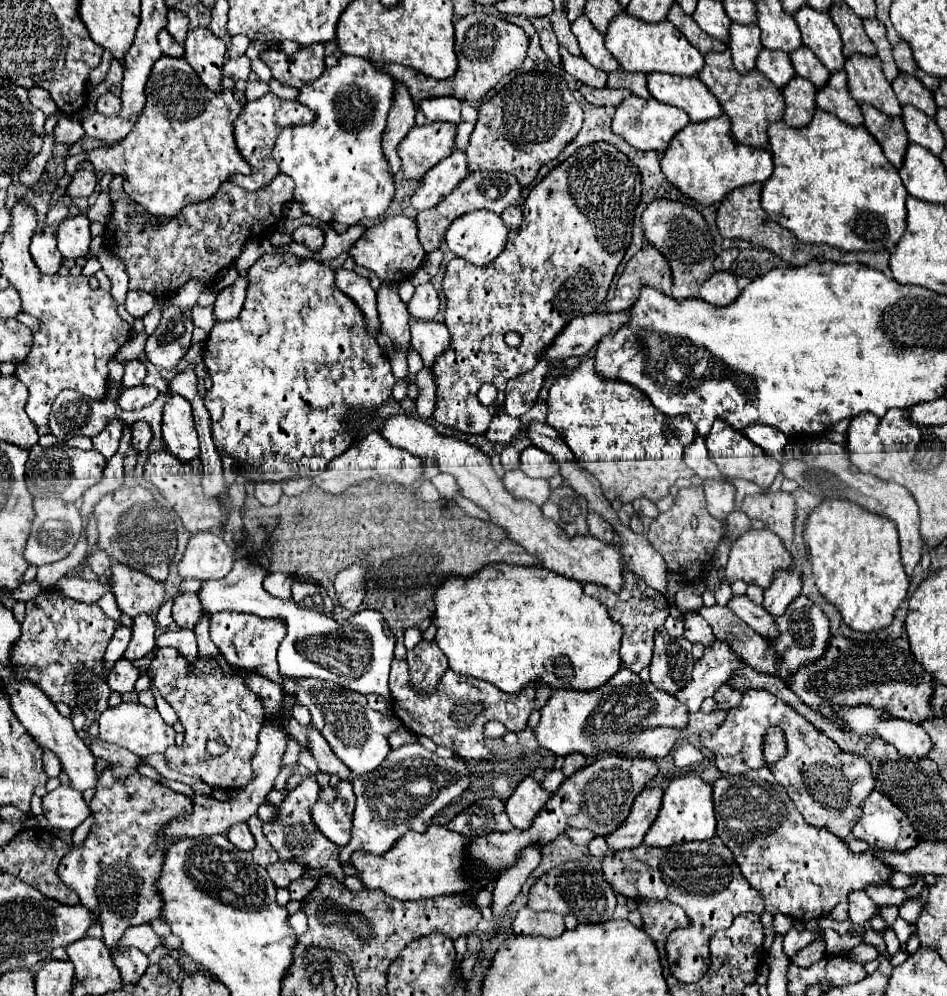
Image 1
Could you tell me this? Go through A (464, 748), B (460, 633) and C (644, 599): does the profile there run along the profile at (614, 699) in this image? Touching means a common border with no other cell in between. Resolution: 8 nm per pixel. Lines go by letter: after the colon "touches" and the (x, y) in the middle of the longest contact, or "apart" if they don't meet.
A: touches (548, 700)
B: touches (587, 690)
C: touches (630, 669)

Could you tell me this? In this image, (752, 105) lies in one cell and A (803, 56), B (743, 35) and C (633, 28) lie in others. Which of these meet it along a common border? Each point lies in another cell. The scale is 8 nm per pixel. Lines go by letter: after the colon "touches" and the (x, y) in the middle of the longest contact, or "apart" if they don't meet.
A: apart
B: touches (735, 67)
C: touches (704, 64)

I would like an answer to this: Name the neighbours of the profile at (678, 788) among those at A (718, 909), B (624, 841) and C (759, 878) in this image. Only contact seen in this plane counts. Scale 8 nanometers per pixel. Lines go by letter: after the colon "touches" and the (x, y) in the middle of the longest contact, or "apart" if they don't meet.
A: touches (678, 844)
B: touches (655, 819)
C: touches (713, 808)

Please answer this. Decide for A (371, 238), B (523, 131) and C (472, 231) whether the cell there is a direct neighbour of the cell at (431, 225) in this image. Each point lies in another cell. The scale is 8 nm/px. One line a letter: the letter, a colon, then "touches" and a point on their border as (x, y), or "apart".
A: touches (418, 237)
B: touches (500, 171)
C: touches (467, 213)

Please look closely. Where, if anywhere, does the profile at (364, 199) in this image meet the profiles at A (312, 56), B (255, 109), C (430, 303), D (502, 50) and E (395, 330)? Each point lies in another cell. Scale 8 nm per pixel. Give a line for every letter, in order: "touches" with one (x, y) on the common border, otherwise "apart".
A: touches (314, 80)
B: touches (289, 125)
C: apart
D: touches (386, 72)
E: apart

